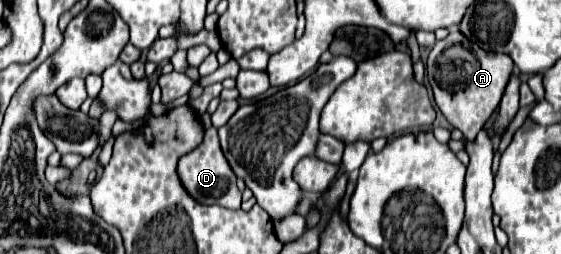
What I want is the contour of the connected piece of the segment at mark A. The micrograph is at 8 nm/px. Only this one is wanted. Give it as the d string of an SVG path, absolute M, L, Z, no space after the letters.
M452 30L444 40L436 42L430 50L426 62L426 76L434 92L434 102L446 120L458 128L468 142L484 128L486 120L494 114L504 94L504 88L512 76L514 62L506 54L492 54L478 48L462 36L462 32Z

